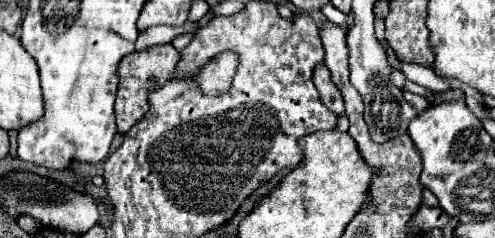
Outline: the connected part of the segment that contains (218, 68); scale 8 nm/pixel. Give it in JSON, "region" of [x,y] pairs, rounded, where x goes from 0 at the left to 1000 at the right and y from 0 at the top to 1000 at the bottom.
{"region":[[[453,214],[444,231],[436,231],[432,248],[424,248],[400,298],[400,315],[392,315],[392,349],[404,366],[404,382],[412,399],[444,408],[465,374],[481,265],[485,265],[485,248],[473,214]]]}

